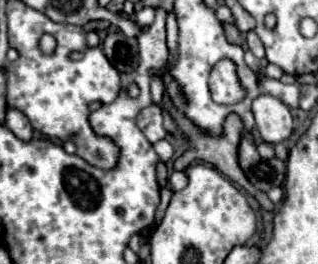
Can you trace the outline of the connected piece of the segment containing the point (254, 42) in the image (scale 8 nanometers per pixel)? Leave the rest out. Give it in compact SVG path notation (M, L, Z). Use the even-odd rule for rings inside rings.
M249 31L246 34L246 43L257 58L261 59L265 57L264 46L254 31Z

